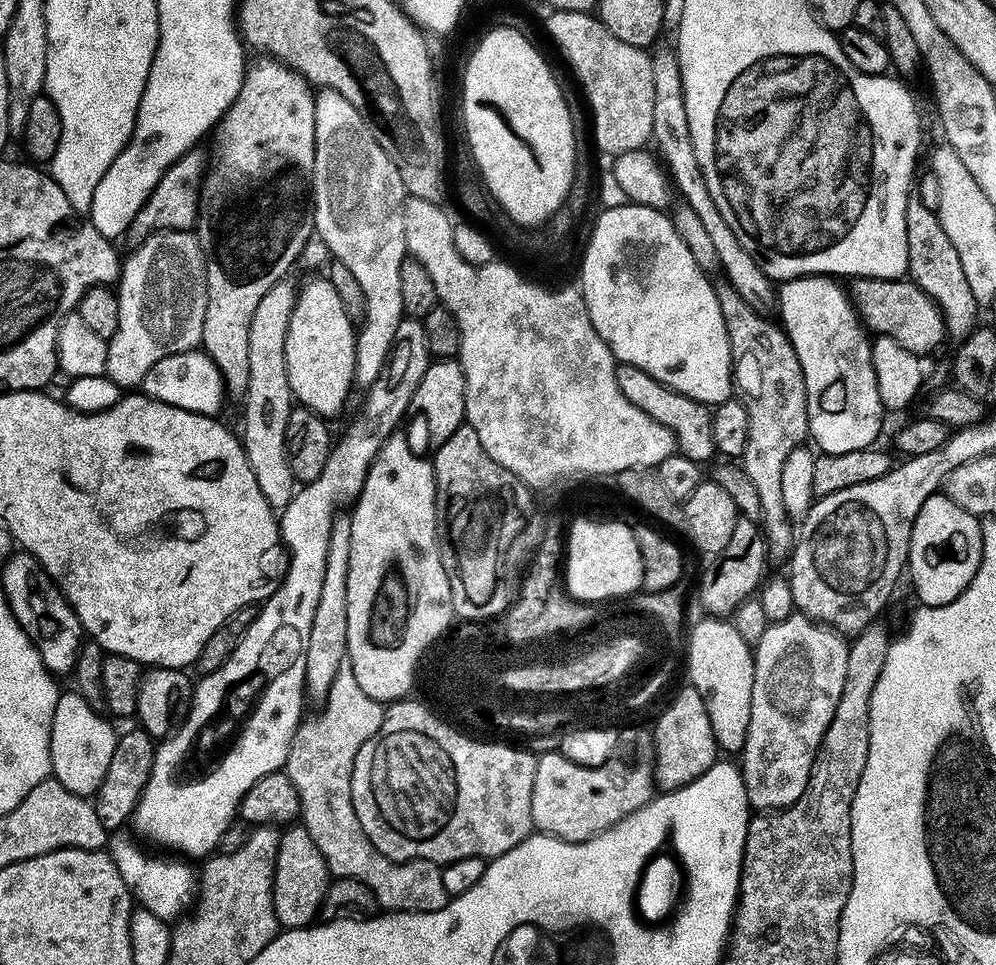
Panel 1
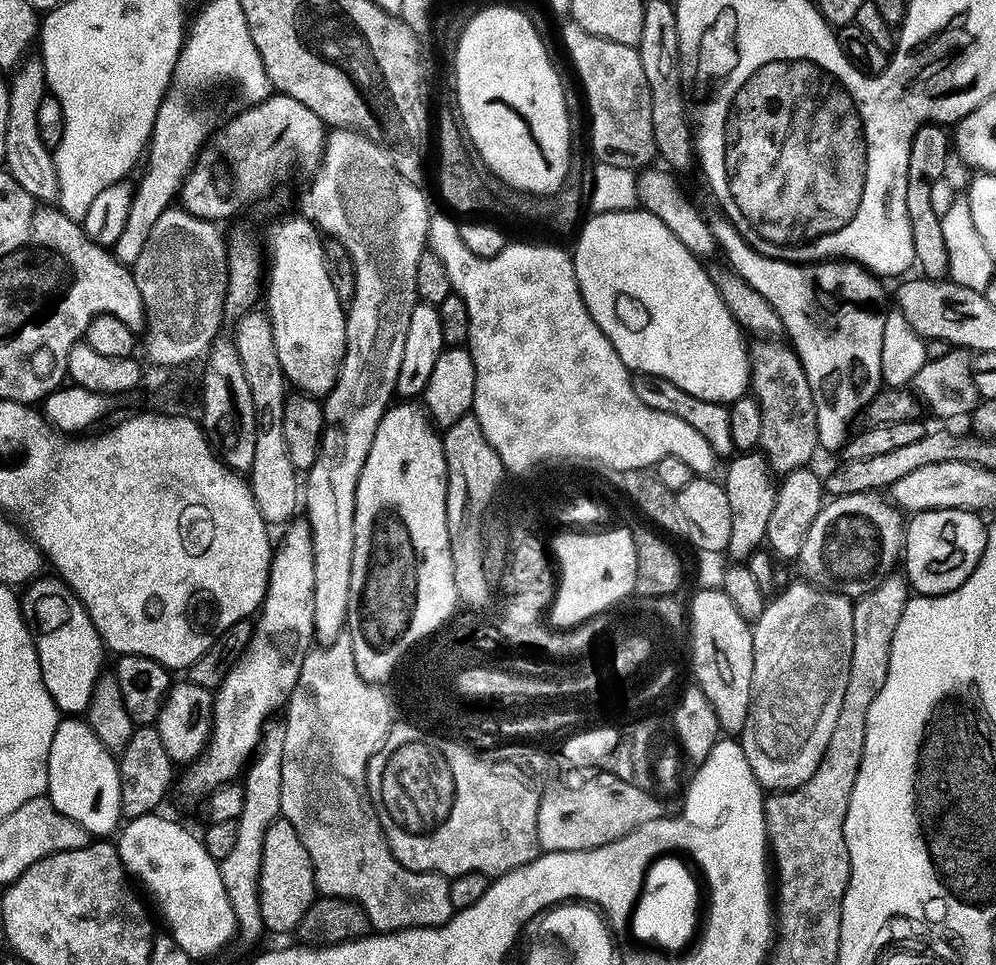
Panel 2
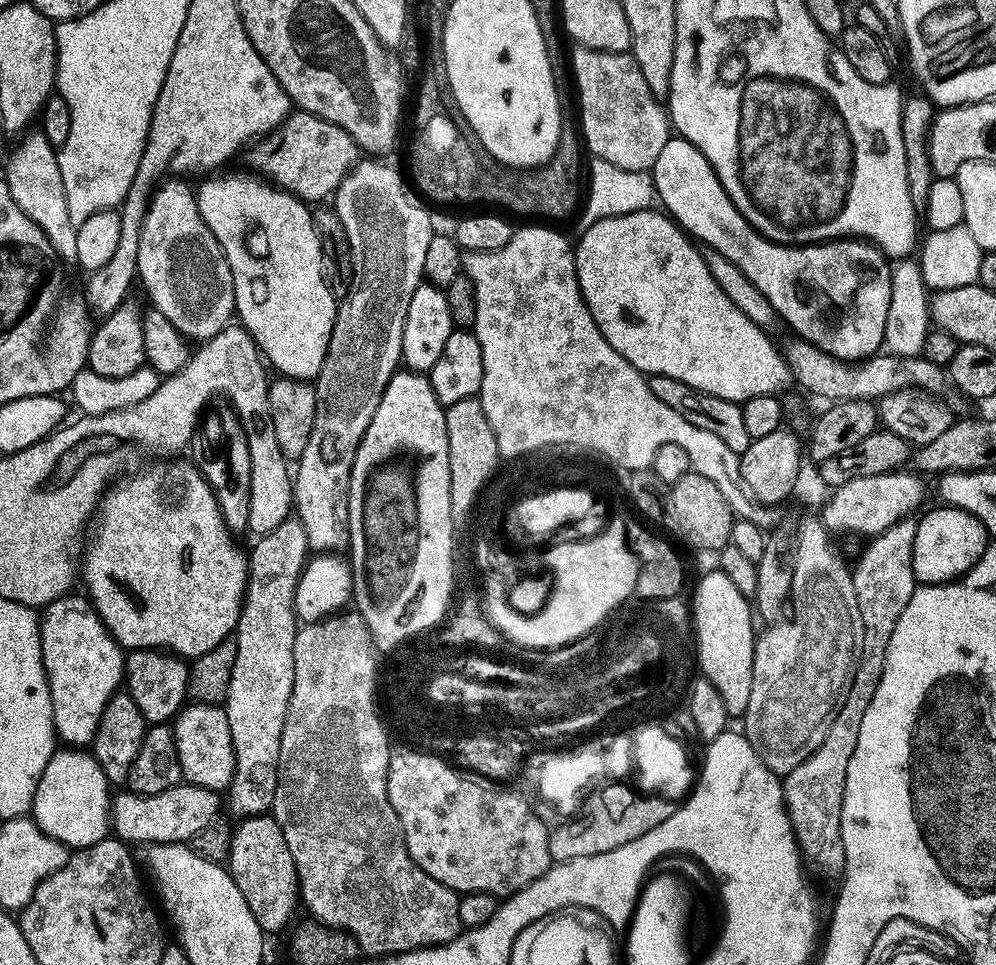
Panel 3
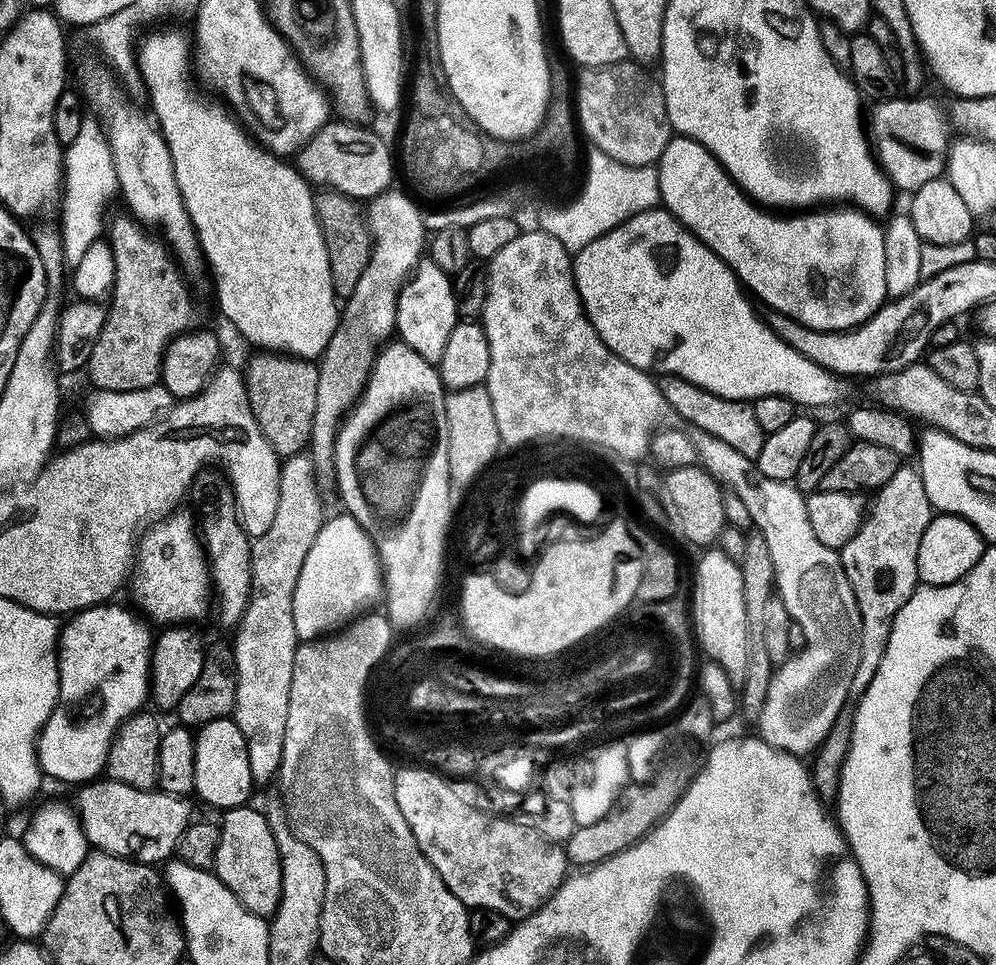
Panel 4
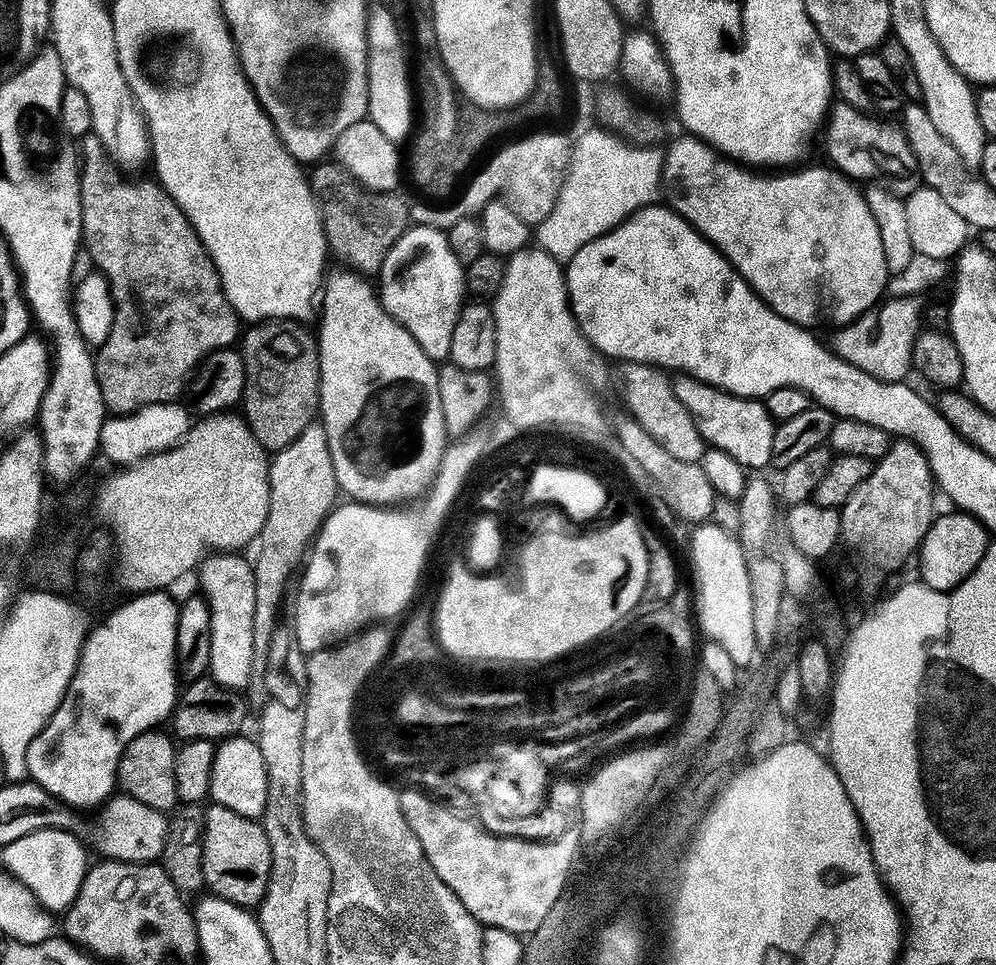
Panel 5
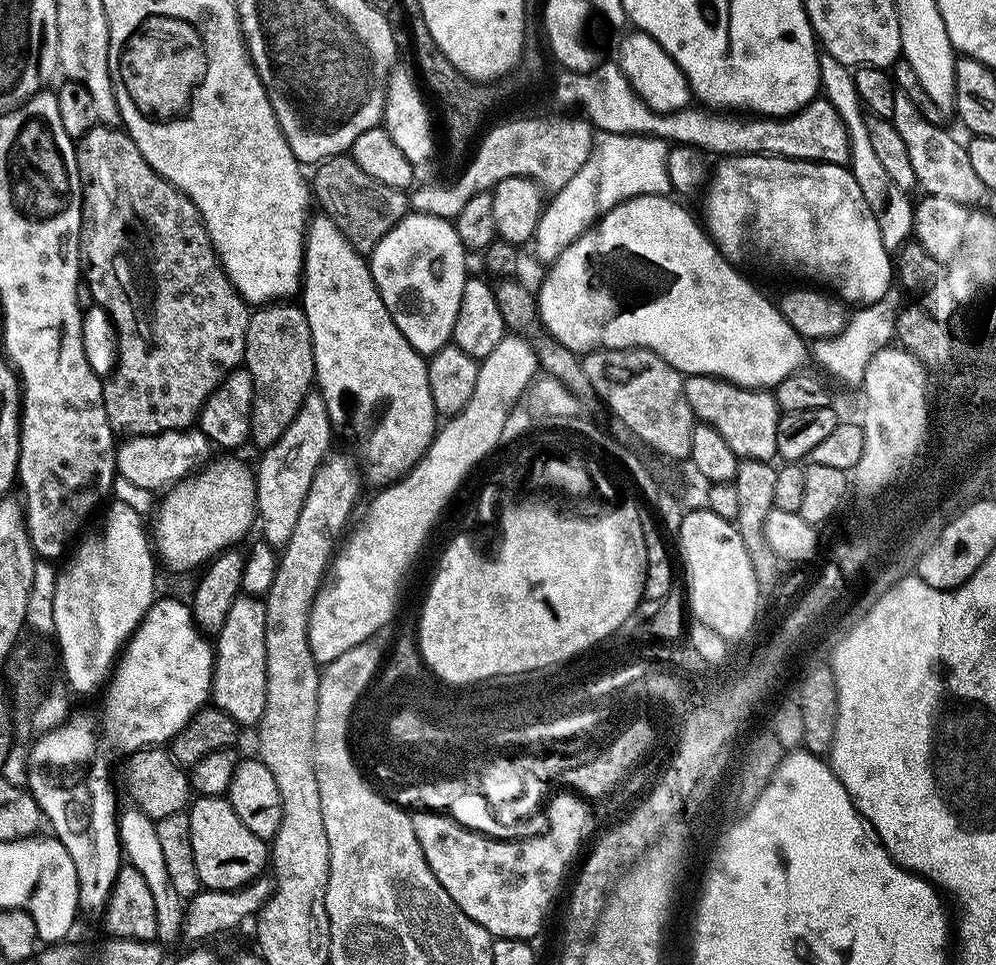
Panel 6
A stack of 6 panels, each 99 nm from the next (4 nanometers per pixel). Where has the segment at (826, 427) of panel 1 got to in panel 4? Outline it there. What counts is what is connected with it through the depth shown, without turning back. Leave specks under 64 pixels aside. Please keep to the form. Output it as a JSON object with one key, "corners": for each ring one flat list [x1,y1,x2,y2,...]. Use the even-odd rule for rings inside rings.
{"corners":[[673,135,655,170,663,207,711,252,718,254,722,262,730,265,741,285,757,301,765,300,771,311,789,316,816,331,844,332,864,324,886,303,884,230,868,213,855,206,832,206,803,214,777,214,751,200,715,160,712,152,690,136]]}

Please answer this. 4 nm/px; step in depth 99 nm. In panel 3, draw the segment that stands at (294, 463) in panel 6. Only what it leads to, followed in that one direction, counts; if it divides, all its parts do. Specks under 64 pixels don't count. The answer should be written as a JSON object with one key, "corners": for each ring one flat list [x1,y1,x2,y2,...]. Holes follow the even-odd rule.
{"corners":[[299,518,284,520,282,526,270,530,266,535,259,537,255,543,252,552,250,548,248,589,244,593,244,605,234,633,238,646,238,658,234,658,234,674,230,674,230,690,226,701,230,734,236,751,234,778,232,785,226,790,226,804,227,807,228,804,232,807,236,818,265,815,274,802,274,790,278,786,282,730,294,686,294,638,298,631,296,587,310,556,304,523]]}

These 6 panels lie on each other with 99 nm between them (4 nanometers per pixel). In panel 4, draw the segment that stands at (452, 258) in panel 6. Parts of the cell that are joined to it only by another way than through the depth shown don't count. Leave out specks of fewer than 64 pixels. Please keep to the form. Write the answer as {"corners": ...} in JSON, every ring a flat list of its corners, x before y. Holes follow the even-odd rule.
{"corners":[[430,258,421,259,400,290,396,311,396,332,399,339,410,346,410,350,422,354,426,362,439,365,442,350,446,350,446,341,450,339,450,330,454,330,456,323,458,313,452,280]]}

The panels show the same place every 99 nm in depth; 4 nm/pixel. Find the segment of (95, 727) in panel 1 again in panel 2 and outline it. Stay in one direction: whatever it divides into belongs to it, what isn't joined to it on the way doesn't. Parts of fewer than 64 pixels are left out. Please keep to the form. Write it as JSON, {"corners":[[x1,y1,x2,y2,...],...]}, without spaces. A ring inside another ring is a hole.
{"corners":[[64,718,56,725,48,750,46,795,59,812,66,814,66,818,86,829,89,837,111,837,121,823,120,774,114,767,113,753,102,750,100,740,93,736,83,719]]}

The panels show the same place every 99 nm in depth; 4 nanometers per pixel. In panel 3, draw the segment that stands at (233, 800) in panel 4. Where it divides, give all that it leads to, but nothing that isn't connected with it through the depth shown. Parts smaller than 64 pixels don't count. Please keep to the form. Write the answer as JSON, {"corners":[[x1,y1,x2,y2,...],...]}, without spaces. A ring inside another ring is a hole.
{"corners":[[188,702,176,715,174,727,183,779,194,786,215,792,223,793,227,790,232,785,236,765,236,751,227,711,219,704]]}

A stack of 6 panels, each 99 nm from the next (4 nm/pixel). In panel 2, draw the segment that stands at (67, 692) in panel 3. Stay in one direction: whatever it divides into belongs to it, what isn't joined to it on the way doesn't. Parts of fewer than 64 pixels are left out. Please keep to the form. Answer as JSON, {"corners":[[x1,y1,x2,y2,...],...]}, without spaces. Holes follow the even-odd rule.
{"corners":[[55,574,37,576,19,593,18,599,20,613,28,623,32,639,36,641,42,682,50,698,61,713,87,713,94,682,105,667,106,645,101,640,86,606,82,606,69,584,65,584]]}

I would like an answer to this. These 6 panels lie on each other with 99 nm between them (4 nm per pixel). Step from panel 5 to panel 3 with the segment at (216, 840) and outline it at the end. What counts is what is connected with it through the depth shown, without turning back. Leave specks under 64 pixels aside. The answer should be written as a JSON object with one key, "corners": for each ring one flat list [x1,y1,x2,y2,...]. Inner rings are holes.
{"corners":[[245,816,233,827,226,867,234,878,234,886,242,890,242,898,246,898,246,906,250,906,250,914,254,914,261,932,280,932,293,923,296,904,298,908,301,903,300,879,294,854,286,846,286,834,282,834,282,826,273,816]]}

